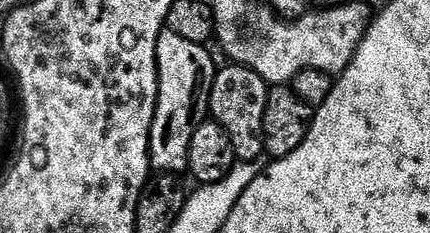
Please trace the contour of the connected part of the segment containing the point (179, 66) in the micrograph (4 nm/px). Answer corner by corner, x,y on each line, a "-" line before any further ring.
164,29
157,41
159,96
151,126
151,166
159,173
187,171
189,144
193,133
209,115
211,83
215,80
217,63
211,60
208,48
201,43
185,41
177,33

